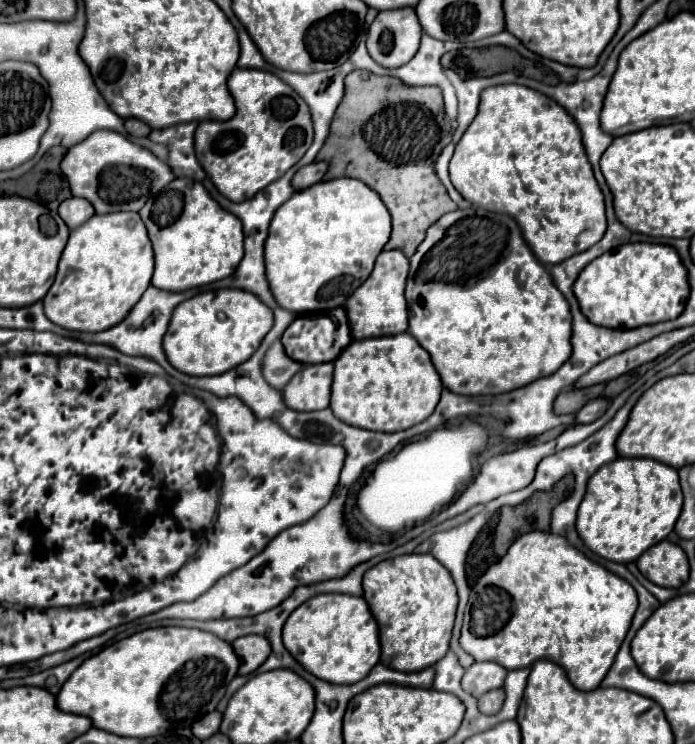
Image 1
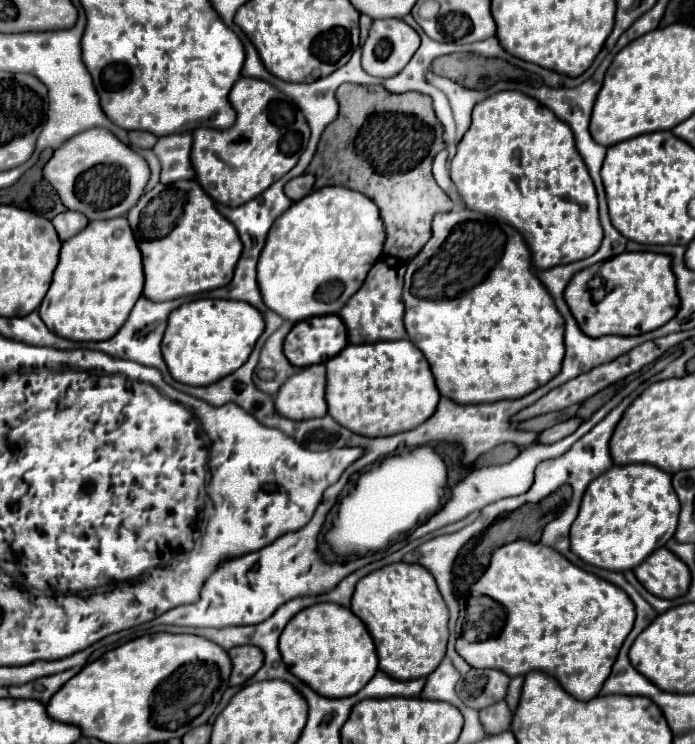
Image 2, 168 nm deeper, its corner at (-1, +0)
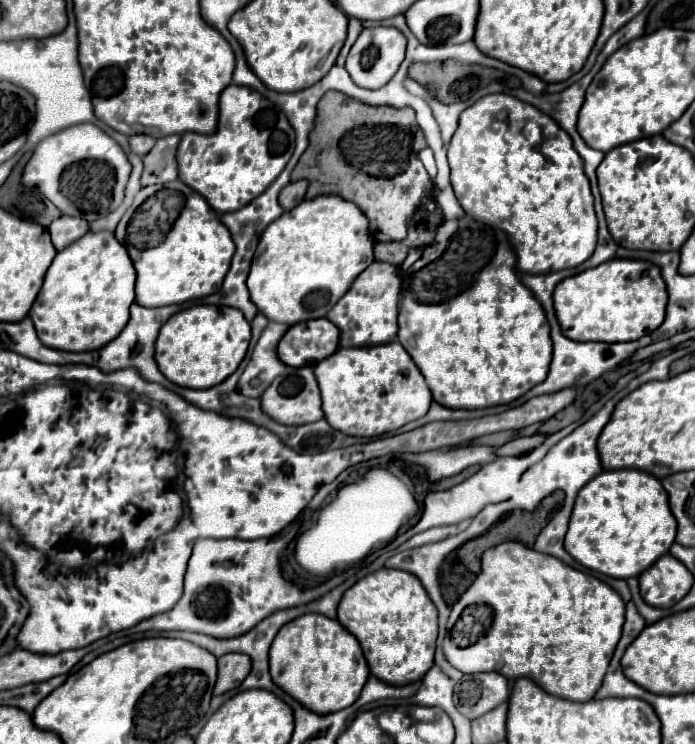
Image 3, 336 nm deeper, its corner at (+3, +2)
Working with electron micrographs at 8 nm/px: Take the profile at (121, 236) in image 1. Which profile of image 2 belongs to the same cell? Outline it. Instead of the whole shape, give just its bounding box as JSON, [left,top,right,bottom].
[38,216,142,342]

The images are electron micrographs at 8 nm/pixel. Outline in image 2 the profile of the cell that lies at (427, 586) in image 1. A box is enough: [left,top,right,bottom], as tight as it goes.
[352,564,448,680]

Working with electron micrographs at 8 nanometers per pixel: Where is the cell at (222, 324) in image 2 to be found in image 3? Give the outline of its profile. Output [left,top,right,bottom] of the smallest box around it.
[156,306,250,388]

